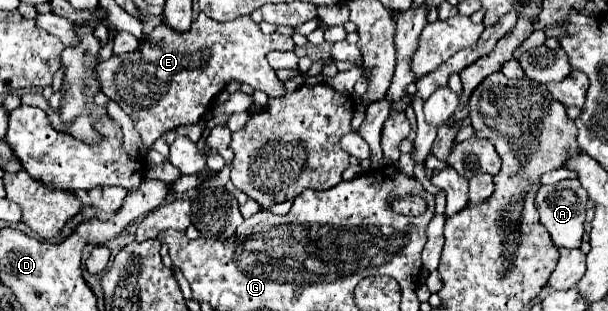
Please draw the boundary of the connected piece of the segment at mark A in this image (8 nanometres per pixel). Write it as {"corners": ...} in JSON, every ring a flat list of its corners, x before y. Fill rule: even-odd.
{"corners":[[565,179,555,185,543,185,535,195,535,205,541,215,539,223,549,231,549,237,557,247,577,249,581,245,587,211,587,191,581,187,581,183,577,183,577,179]]}

